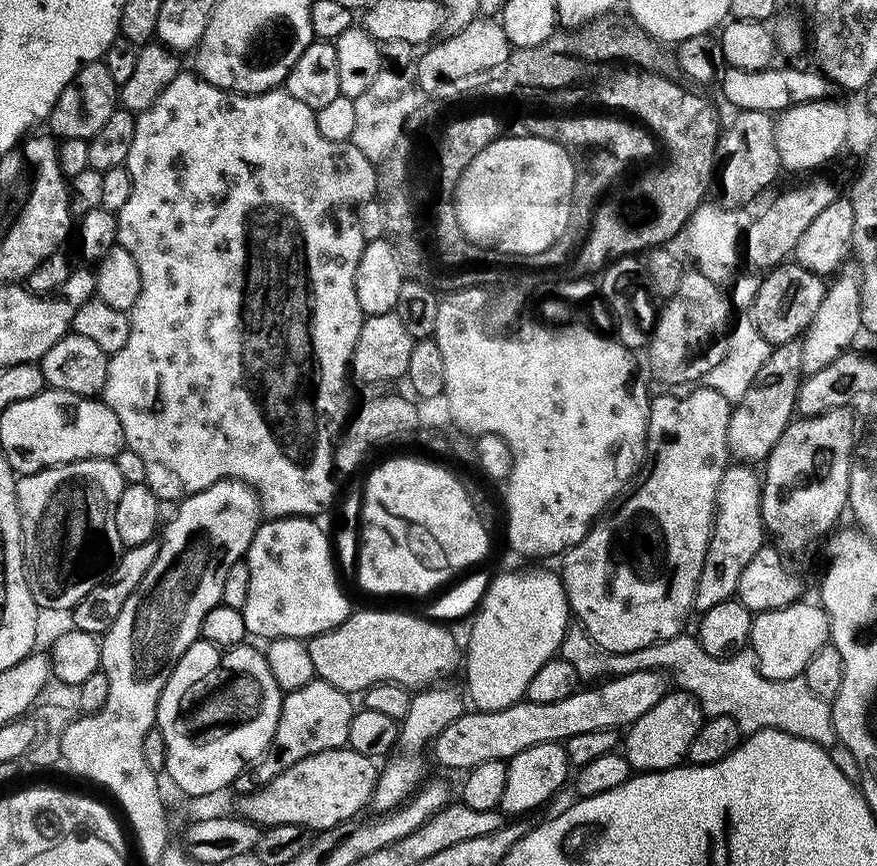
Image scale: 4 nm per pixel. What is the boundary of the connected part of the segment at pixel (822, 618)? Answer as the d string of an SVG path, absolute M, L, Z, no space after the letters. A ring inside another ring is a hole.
M790 603L780 609L767 609L753 615L748 644L752 655L756 658L757 668L766 678L771 680L794 680L803 677L804 668L810 662L810 658L814 658L814 654L818 654L818 650L822 650L822 646L829 643L828 615L825 614L819 603L802 603Z

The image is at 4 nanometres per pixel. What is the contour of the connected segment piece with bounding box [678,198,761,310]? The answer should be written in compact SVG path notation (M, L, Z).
M706 198L694 210L694 214L685 224L684 239L687 244L678 248L679 255L685 261L694 262L695 271L709 278L726 291L731 307L751 309L756 291L760 289L761 277L748 272L740 272L740 239L749 229L752 216L747 209L740 206L727 206L719 201L712 202Z

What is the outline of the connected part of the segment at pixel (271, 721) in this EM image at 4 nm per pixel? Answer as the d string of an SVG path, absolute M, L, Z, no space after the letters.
M203 638L194 641L186 654L178 658L158 698L155 727L166 742L164 766L185 797L193 798L235 785L236 775L248 763L259 761L272 745L280 717L282 691L271 673L265 653L260 648L248 647L243 643L234 648L220 648Z

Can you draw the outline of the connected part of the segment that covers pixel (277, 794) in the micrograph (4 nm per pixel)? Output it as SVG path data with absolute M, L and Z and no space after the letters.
M347 746L322 750L313 756L294 762L286 770L271 777L257 792L248 792L235 801L235 811L265 829L278 824L298 826L305 830L327 830L347 824L372 800L378 768L373 757L363 756Z

